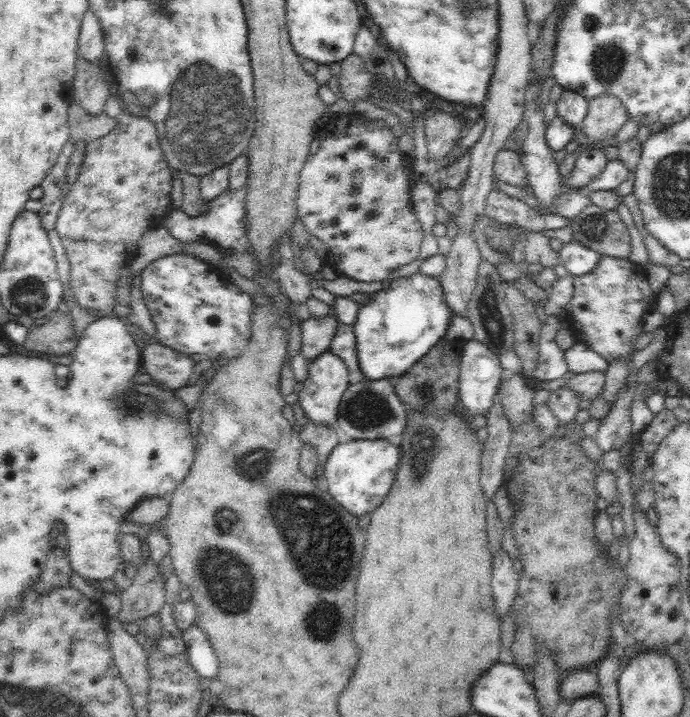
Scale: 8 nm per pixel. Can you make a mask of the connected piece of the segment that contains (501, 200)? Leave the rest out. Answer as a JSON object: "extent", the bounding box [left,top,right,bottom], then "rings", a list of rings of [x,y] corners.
{"extent":[484,190,568,232],"rings":[[[497,190],[490,192],[487,196],[484,214],[490,218],[494,218],[494,220],[498,220],[498,222],[517,223],[532,232],[541,232],[547,228],[550,230],[556,230],[557,228],[564,228],[568,226],[568,220],[563,216],[554,213],[543,215],[536,209],[533,209],[528,204],[524,203],[522,200],[516,197],[510,197],[508,192],[503,193]]]}

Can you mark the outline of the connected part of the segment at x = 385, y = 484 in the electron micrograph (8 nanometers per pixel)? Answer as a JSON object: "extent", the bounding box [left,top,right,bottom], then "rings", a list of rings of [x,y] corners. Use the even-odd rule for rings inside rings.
{"extent":[323,438,400,516],"rings":[[[385,438],[351,439],[346,443],[338,443],[324,465],[325,484],[323,487],[327,488],[328,492],[336,499],[337,505],[344,506],[350,514],[360,516],[360,514],[372,512],[378,508],[378,504],[384,502],[384,498],[388,496],[388,492],[392,488],[392,482],[394,482],[394,476],[396,476],[400,462],[400,445],[388,442]]]}

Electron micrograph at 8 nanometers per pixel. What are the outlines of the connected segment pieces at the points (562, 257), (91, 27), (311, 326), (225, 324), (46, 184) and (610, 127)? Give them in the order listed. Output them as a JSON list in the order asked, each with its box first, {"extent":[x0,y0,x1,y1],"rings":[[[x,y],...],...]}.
[{"extent":[559,239,598,277],"rings":[[[573,239],[570,243],[564,243],[559,251],[559,262],[574,277],[588,274],[596,268],[598,261],[598,252],[592,250],[589,246],[584,246],[576,239]]]},{"extent":[77,6,105,63],"rings":[[[89,6],[84,13],[79,31],[77,58],[98,63],[103,55],[105,55],[104,32],[102,32],[96,11]]]},{"extent":[301,306,339,362],"rings":[[[329,306],[325,315],[301,321],[301,353],[306,360],[310,362],[329,350],[339,324],[334,306]]]},{"extent":[141,252,254,361],"rings":[[[177,252],[157,258],[141,272],[143,297],[160,343],[182,354],[214,352],[224,356],[218,358],[222,361],[236,358],[236,352],[248,344],[254,312],[252,300],[244,290],[236,290],[216,268],[193,254]]]},{"extent":[37,138,75,232],"rings":[[[69,138],[69,141],[66,142],[58,155],[56,165],[40,184],[43,188],[42,198],[40,199],[43,206],[37,213],[40,215],[42,226],[47,232],[55,228],[55,222],[59,216],[63,203],[62,186],[67,181],[68,164],[71,160],[74,147],[75,141]]]},{"extent":[579,95,629,146],"rings":[[[616,95],[598,96],[588,101],[588,112],[579,129],[585,141],[601,146],[616,133],[629,119],[624,103]]]}]

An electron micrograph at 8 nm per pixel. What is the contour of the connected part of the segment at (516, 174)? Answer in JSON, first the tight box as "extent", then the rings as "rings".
{"extent":[493,149,533,194],"rings":[[[502,149],[497,154],[493,164],[493,177],[496,181],[507,182],[510,185],[526,185],[528,191],[533,194],[531,184],[528,181],[528,173],[522,166],[522,158],[519,150]]]}

